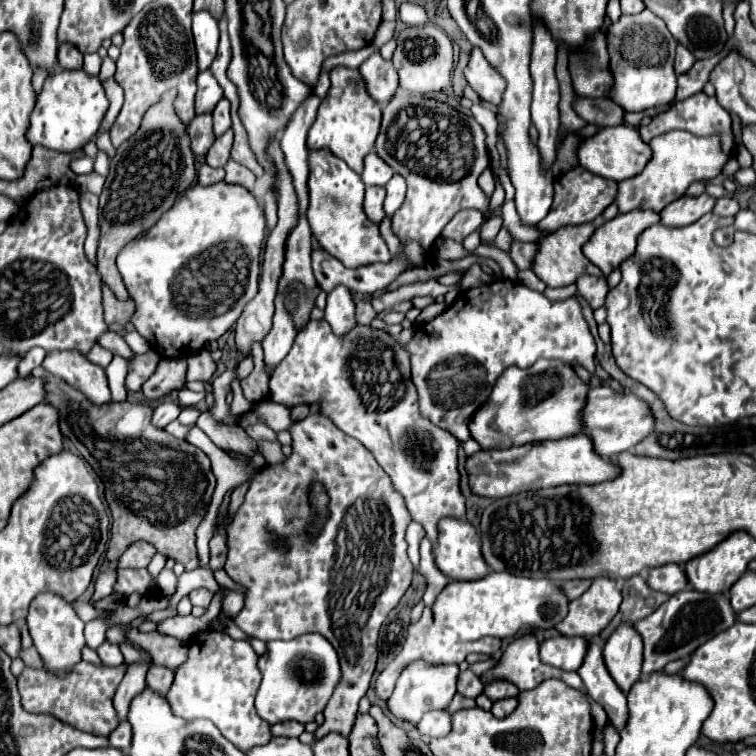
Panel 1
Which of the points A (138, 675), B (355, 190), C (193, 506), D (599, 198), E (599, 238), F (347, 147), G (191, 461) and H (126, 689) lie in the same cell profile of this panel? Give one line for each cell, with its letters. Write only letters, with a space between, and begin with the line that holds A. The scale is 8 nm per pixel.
A H
B
C G
D
E
F

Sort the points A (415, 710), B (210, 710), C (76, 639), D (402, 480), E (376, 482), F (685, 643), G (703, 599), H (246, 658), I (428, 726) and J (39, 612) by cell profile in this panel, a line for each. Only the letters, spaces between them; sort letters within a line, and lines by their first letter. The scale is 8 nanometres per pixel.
A
B H
C J
D
E
F G
I

